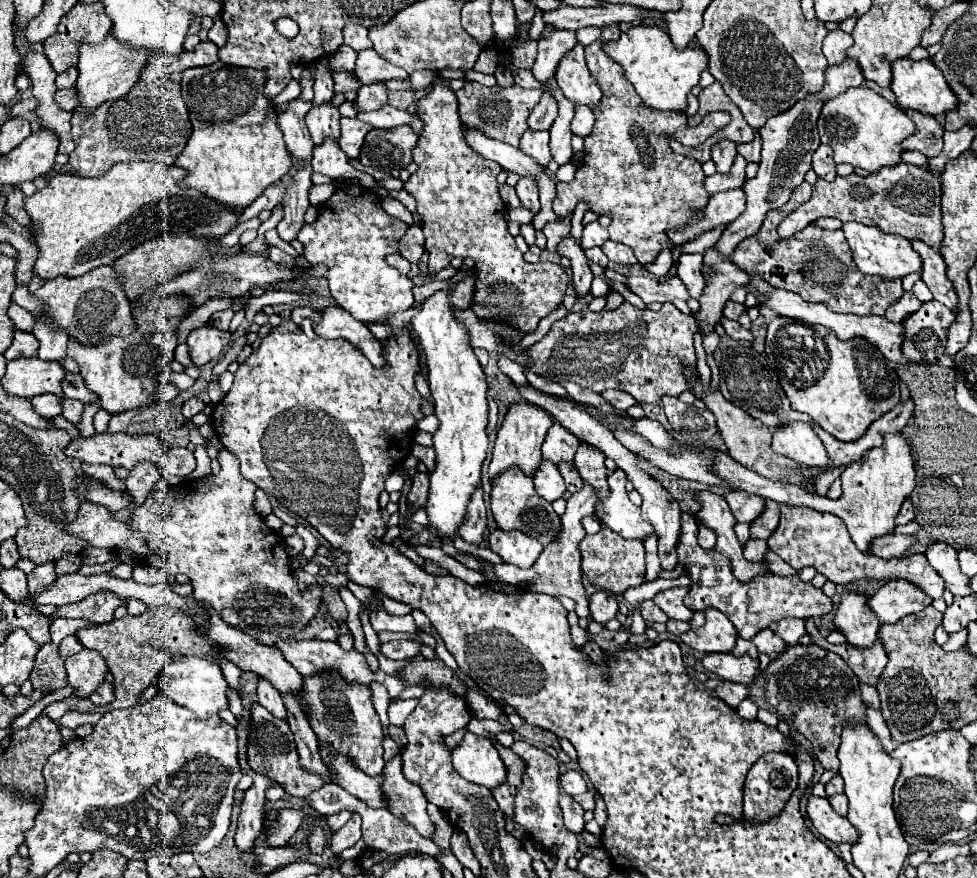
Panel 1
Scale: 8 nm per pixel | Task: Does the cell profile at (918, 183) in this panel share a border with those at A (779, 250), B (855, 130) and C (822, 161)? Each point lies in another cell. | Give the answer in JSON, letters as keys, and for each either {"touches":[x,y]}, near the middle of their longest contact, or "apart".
{"A":{"touches":[788,215]},"B":{"touches":[884,166]},"C":{"touches":[827,179]}}

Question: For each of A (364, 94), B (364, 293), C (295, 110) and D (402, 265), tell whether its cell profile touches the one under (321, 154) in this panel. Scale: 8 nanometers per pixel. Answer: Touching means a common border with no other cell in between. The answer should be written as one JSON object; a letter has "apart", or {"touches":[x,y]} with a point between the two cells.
{"A":"apart","B":{"touches":[366,187]},"C":{"touches":[312,156]},"D":"apart"}

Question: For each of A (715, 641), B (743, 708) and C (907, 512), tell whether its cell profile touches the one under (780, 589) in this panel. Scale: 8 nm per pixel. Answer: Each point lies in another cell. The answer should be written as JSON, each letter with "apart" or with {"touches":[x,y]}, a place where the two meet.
{"A":{"touches":[725,616]},"B":"apart","C":"apart"}

